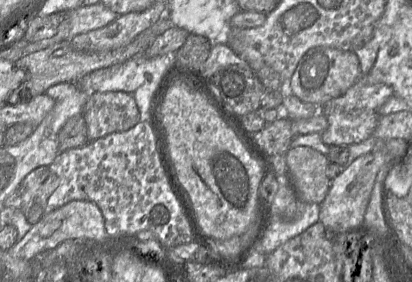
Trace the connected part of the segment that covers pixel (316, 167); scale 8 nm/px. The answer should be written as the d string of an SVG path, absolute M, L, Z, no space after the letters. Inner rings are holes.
M309 146L290 148L286 153L289 176L299 200L321 204L332 180L327 176L327 155Z

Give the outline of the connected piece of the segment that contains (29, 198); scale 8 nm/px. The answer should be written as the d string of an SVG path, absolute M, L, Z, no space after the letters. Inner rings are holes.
M49 166L32 170L17 187L22 195L21 211L32 226L44 215L47 200L57 187L58 177Z

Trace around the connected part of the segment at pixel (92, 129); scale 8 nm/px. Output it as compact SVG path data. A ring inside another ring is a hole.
M122 91L90 92L83 109L88 141L131 129L142 118L134 98Z

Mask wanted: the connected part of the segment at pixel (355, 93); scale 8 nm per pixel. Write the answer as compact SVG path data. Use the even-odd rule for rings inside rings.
M363 75L343 95L334 98L324 104L322 114L328 122L327 129L321 133L322 141L328 146L349 146L363 142L373 135L380 117L377 109L394 95L391 86L386 84L374 84Z

